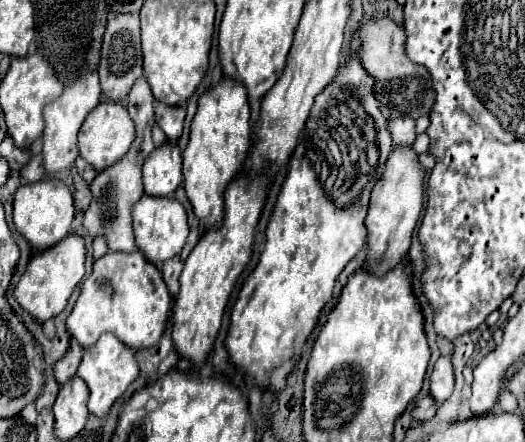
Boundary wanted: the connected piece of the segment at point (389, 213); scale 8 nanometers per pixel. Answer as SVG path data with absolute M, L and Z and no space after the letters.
M396 146L386 162L382 178L376 182L370 196L370 210L366 216L368 228L368 258L366 264L374 274L384 274L388 268L398 264L410 248L412 230L418 222L422 210L422 182L424 182L424 166L418 162L418 154L412 146Z

